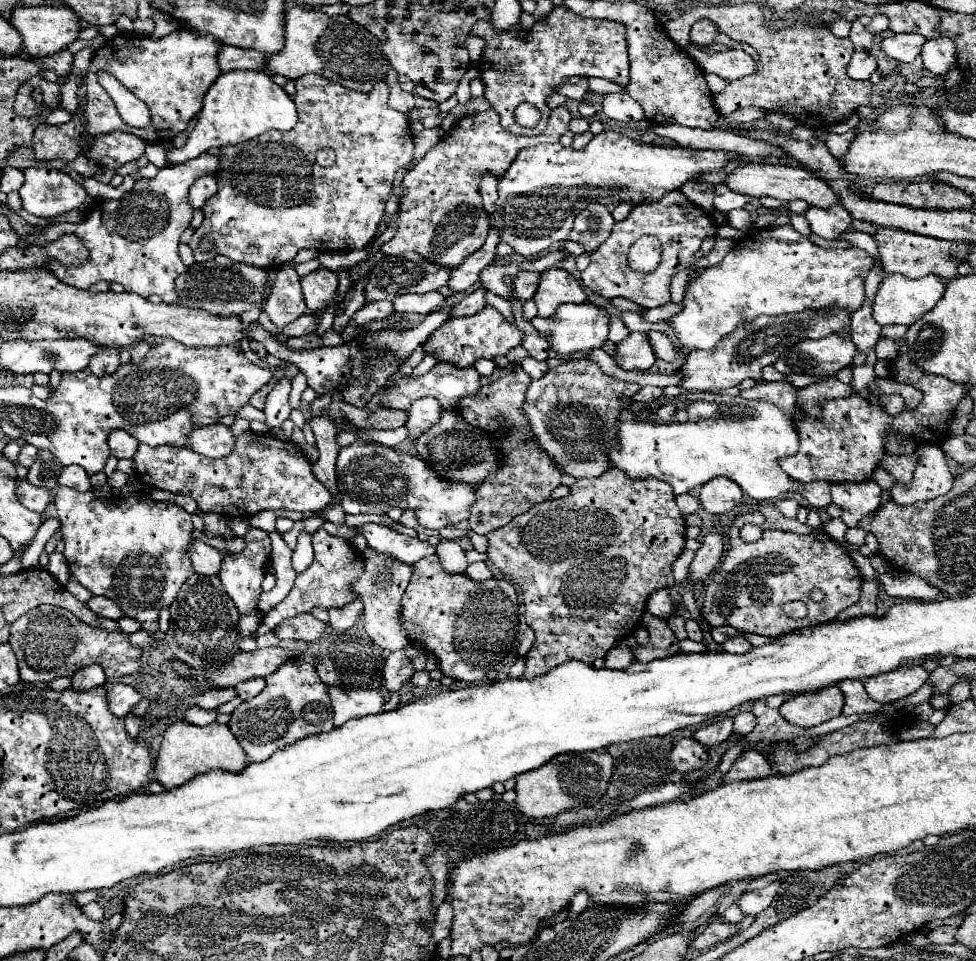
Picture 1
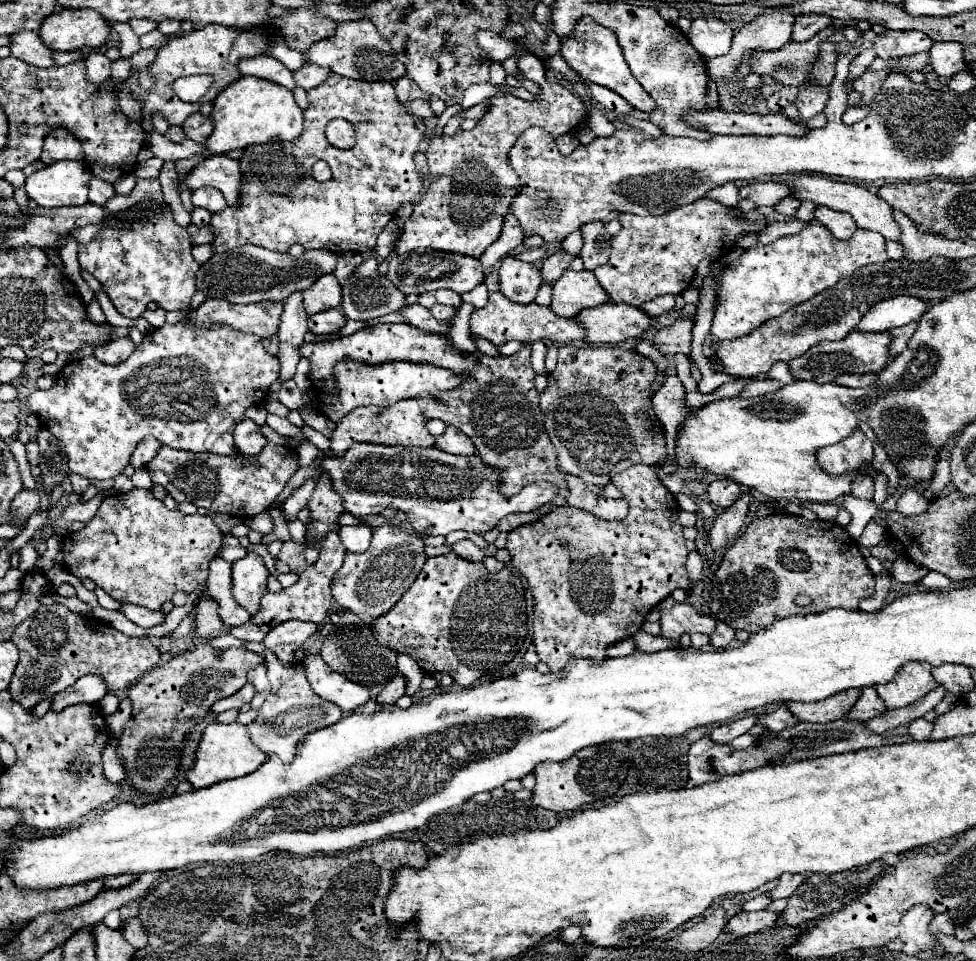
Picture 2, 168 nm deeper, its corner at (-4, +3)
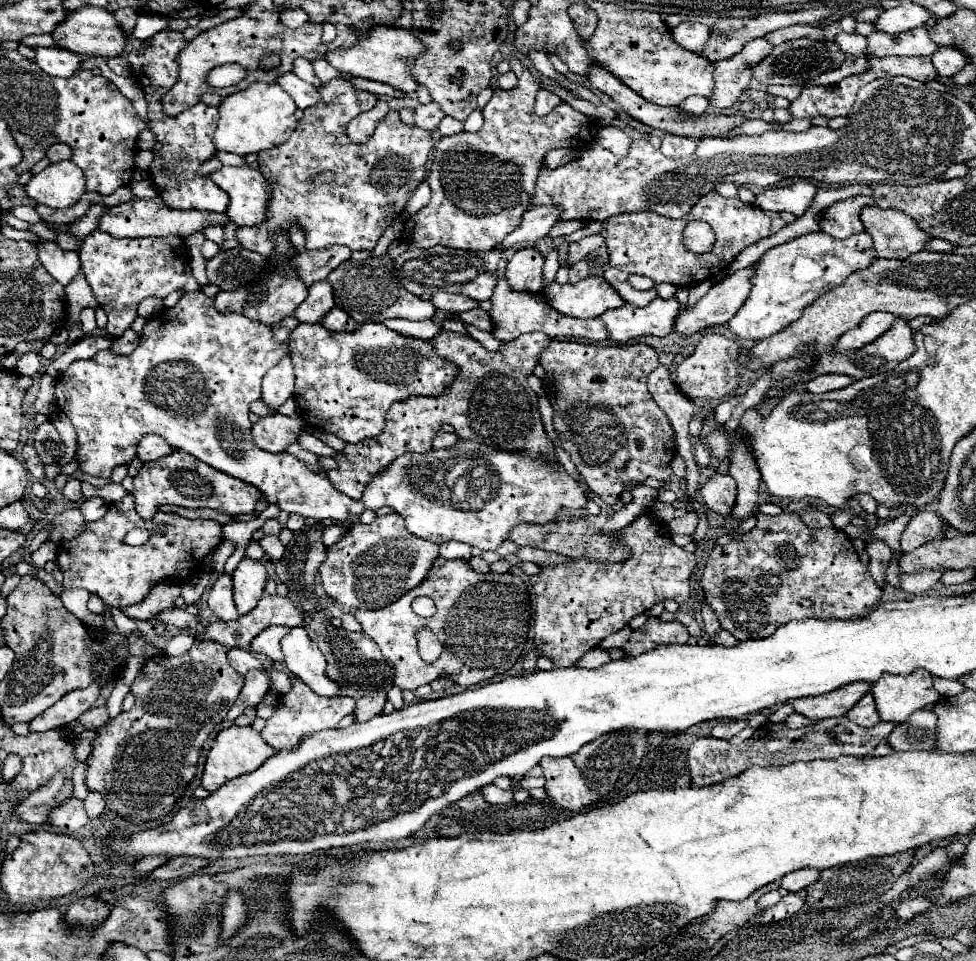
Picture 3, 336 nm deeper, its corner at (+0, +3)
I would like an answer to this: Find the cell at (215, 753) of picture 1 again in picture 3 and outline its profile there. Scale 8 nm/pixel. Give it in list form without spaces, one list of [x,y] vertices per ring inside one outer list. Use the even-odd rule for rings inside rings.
[[[230,726],[218,732],[216,740],[212,742],[212,748],[206,756],[206,764],[204,764],[204,772],[200,776],[200,784],[202,788],[206,788],[208,792],[214,792],[218,786],[222,786],[226,780],[232,780],[236,776],[248,774],[256,768],[260,768],[276,750],[272,746],[268,746],[260,734],[256,730],[252,730],[250,726],[246,728],[238,728],[238,726]]]

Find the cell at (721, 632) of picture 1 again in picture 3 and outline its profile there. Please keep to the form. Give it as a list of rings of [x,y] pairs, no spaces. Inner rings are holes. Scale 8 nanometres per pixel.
[[[650,616],[640,630],[632,632],[630,640],[624,644],[624,650],[628,652],[628,656],[638,656],[664,644],[686,644],[688,638],[690,634],[686,632],[686,626],[682,622],[660,622]]]

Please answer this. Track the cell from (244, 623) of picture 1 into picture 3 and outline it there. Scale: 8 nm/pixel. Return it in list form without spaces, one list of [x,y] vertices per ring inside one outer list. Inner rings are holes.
[[[220,574],[208,592],[208,608],[218,620],[238,620],[238,612],[232,600],[232,576]]]

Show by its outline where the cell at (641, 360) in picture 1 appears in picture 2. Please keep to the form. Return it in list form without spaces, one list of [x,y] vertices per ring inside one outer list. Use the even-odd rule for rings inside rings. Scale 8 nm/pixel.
[[[682,316],[672,326],[666,326],[658,330],[654,344],[660,348],[660,352],[668,354],[690,354],[690,342],[692,342],[692,326],[694,316]]]

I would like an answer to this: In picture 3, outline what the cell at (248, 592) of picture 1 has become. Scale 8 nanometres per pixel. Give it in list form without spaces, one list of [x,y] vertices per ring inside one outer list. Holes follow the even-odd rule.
[[[242,558],[232,578],[234,578],[234,602],[238,614],[248,614],[258,604],[264,592],[264,584],[268,580],[266,568],[258,560]]]

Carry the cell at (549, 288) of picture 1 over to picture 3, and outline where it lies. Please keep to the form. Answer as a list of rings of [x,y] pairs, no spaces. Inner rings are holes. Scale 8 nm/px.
[[[588,276],[576,284],[554,282],[546,288],[546,300],[556,312],[570,318],[598,318],[602,312],[626,304],[606,280],[596,276]]]

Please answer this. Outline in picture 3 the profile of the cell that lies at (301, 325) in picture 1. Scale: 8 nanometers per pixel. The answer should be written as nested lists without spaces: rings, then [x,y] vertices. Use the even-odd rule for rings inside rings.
[[[332,308],[322,320],[320,324],[330,330],[330,332],[352,332],[356,328],[356,322],[340,308]]]

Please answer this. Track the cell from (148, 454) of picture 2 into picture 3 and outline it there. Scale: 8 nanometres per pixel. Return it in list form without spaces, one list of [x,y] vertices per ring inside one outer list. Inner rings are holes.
[[[156,434],[144,436],[144,438],[140,440],[140,444],[138,444],[138,458],[140,458],[142,462],[158,460],[158,458],[170,454],[170,452],[172,452],[172,446],[168,446],[168,444],[164,442],[164,438],[160,438],[160,436],[156,436]]]

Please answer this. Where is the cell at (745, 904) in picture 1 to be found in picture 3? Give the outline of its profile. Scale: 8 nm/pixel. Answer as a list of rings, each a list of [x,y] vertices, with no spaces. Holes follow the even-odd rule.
[[[804,868],[804,870],[796,870],[796,872],[790,872],[788,876],[784,876],[780,882],[782,882],[782,888],[786,888],[788,892],[800,892],[802,888],[810,886],[812,882],[818,880],[818,870],[814,868]]]

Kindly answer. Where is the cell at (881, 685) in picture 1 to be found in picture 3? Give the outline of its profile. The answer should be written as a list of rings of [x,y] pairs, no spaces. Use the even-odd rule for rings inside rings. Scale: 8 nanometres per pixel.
[[[918,668],[912,674],[884,674],[870,688],[876,708],[886,722],[904,722],[908,716],[920,708],[938,702],[940,694],[932,686],[932,676],[928,670]]]

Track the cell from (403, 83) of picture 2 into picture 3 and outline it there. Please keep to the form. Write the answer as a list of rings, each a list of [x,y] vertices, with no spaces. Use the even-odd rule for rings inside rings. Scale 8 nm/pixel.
[[[378,100],[378,104],[376,104],[372,110],[362,112],[360,116],[356,116],[356,118],[348,124],[348,138],[350,138],[352,142],[356,142],[356,144],[364,144],[364,142],[372,136],[374,128],[378,126],[378,122],[382,120],[382,116],[384,116],[388,110],[390,110],[390,104],[388,104],[386,100]]]

